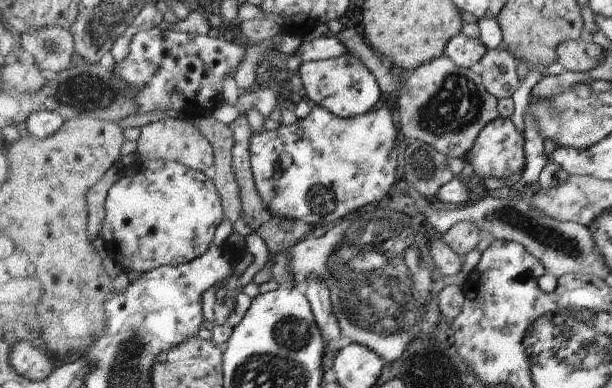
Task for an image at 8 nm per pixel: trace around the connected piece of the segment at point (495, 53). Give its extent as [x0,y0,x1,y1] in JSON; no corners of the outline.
[480,45,519,98]

